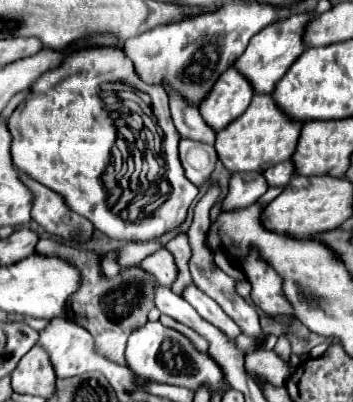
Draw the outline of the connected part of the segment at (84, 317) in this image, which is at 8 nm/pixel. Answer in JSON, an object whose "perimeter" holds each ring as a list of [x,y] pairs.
{"perimeter":[[[39,239],[39,243],[35,245],[35,253],[45,255],[45,257],[47,255],[61,257],[61,259],[69,261],[71,265],[75,265],[75,269],[79,269],[81,285],[67,299],[67,305],[65,305],[67,315],[75,325],[79,325],[91,333],[97,353],[109,357],[111,361],[115,361],[119,365],[127,365],[125,363],[125,343],[127,343],[131,329],[139,329],[139,325],[143,325],[147,321],[147,313],[153,309],[155,279],[137,267],[131,267],[129,271],[123,271],[113,279],[105,279],[101,275],[99,257],[95,253],[65,247],[53,239]]]}

